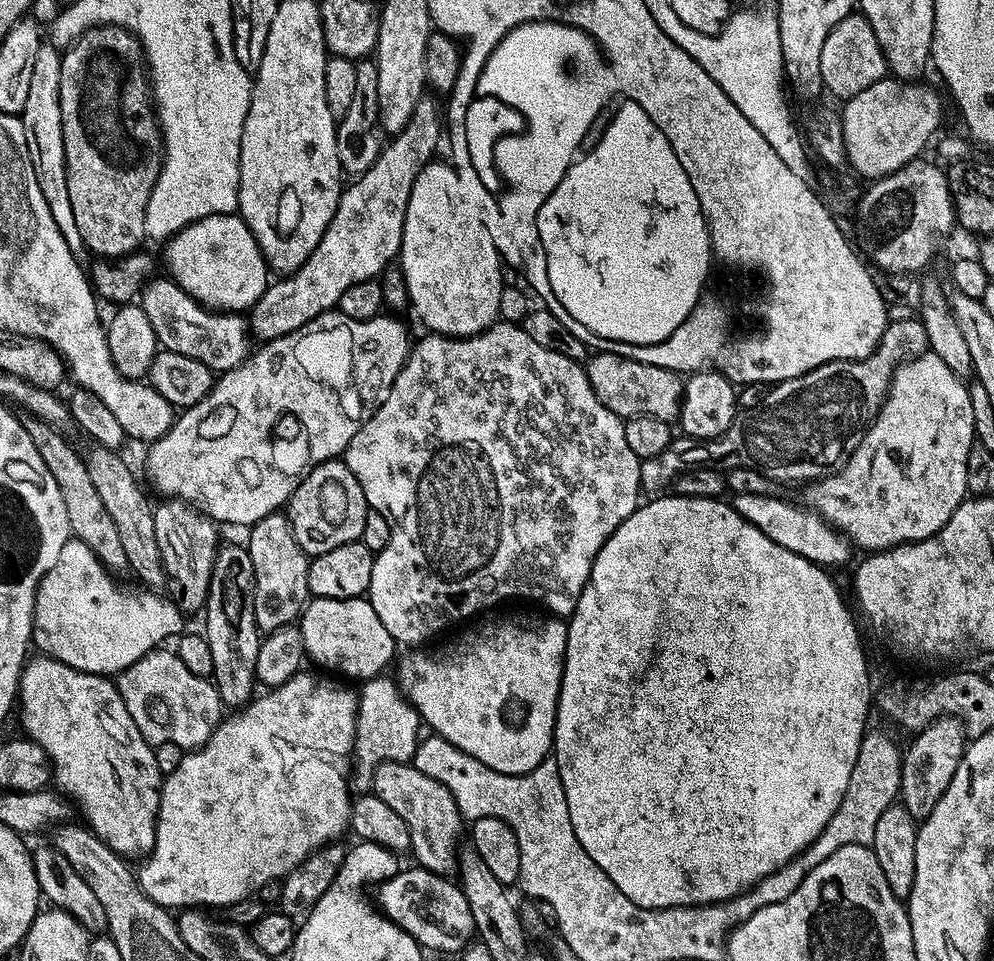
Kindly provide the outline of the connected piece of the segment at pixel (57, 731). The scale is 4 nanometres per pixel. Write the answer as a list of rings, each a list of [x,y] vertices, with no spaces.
[[[40,654],[37,660],[29,659],[20,673],[18,712],[19,708],[20,720],[24,723],[23,735],[46,750],[55,787],[69,801],[75,804],[76,800],[92,833],[125,858],[147,856],[156,844],[162,775],[155,758],[156,749],[140,733],[138,726],[134,726],[134,718],[130,718],[130,710],[126,710],[119,687],[109,677],[79,672],[53,656]]]

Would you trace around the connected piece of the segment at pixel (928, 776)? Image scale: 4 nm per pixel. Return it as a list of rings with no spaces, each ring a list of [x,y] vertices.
[[[956,714],[942,715],[917,733],[902,752],[898,800],[920,822],[938,806],[938,798],[942,798],[946,786],[950,786],[950,778],[954,778],[954,770],[958,770],[958,762],[964,756],[966,737],[964,723]]]

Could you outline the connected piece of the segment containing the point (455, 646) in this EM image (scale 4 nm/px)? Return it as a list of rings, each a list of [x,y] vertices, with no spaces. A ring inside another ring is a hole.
[[[551,614],[540,616],[500,616],[497,620],[488,620],[485,624],[477,626],[473,632],[464,632],[457,640],[452,640],[449,644],[444,644],[441,648],[436,648],[433,652],[428,650],[408,650],[404,657],[401,655],[400,676],[398,683],[404,691],[404,697],[416,708],[421,721],[428,724],[433,729],[435,735],[441,736],[446,742],[452,743],[458,750],[465,751],[469,756],[476,758],[479,762],[484,762],[490,766],[490,770],[498,770],[498,774],[507,776],[524,776],[532,772],[544,760],[549,759],[553,751],[552,735],[556,729],[556,707],[560,697],[560,687],[562,686],[562,674],[564,673],[564,659],[566,658],[566,642],[568,641],[568,626],[563,619]]]

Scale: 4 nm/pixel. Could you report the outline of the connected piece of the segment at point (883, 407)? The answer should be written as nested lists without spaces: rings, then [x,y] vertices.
[[[925,350],[920,353],[918,356],[913,356],[911,360],[903,361],[896,365],[896,372],[892,376],[892,381],[890,382],[890,386],[888,387],[888,395],[884,397],[884,403],[880,405],[879,412],[876,413],[874,419],[869,423],[864,437],[860,439],[859,446],[852,452],[852,457],[845,462],[844,467],[839,469],[835,474],[831,476],[825,476],[823,480],[817,480],[805,487],[803,489],[804,497],[802,497],[803,503],[807,505],[807,507],[811,508],[816,515],[823,518],[827,524],[831,524],[833,528],[836,529],[837,532],[848,537],[849,541],[853,545],[856,544],[860,548],[865,548],[863,551],[865,553],[871,554],[873,552],[882,552],[885,548],[893,548],[894,546],[898,546],[899,544],[914,544],[918,540],[925,540],[926,538],[930,538],[934,535],[938,530],[942,530],[942,526],[946,526],[946,522],[950,518],[950,514],[954,514],[954,510],[958,510],[958,506],[964,501],[964,499],[969,495],[968,490],[968,455],[970,454],[970,450],[974,446],[974,435],[973,432],[975,430],[974,424],[974,413],[971,409],[971,400],[969,394],[969,385],[965,383],[961,377],[956,376],[954,374],[954,370],[950,370],[950,366],[946,366],[946,362],[942,362],[942,358],[938,358],[931,350]]]

